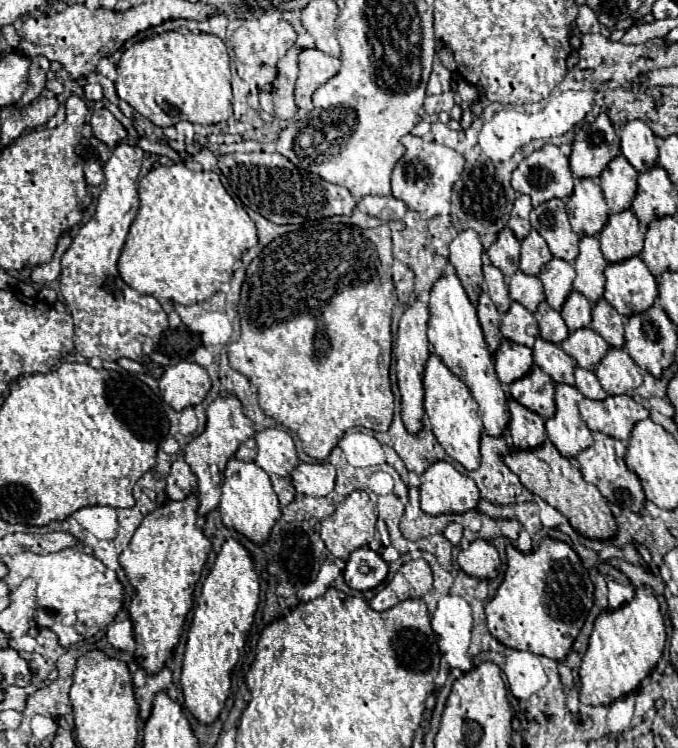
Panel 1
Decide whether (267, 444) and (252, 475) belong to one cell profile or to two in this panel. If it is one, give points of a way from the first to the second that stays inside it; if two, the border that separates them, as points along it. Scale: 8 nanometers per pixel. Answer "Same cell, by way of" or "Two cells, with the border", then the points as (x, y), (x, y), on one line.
Two cells, with the border (254, 462), (255, 465), (261, 467), (269, 475), (273, 489), (279, 498), (280, 506), (282, 506)

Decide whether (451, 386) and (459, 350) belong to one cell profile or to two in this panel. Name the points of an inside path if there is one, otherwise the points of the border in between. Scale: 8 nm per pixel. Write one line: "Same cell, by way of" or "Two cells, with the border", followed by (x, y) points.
Two cells, with the border (432, 354), (437, 355), (443, 361), (443, 365), (467, 385), (469, 393), (477, 402), (484, 432)

